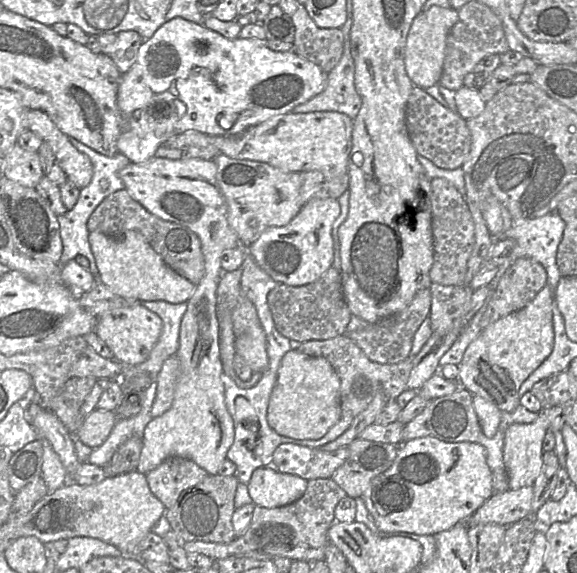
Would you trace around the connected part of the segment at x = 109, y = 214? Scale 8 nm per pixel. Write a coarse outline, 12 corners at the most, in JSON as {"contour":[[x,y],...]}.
{"contour":[[126,189],[105,197],[87,228],[139,231],[194,285],[205,274],[198,235],[162,220]]}

